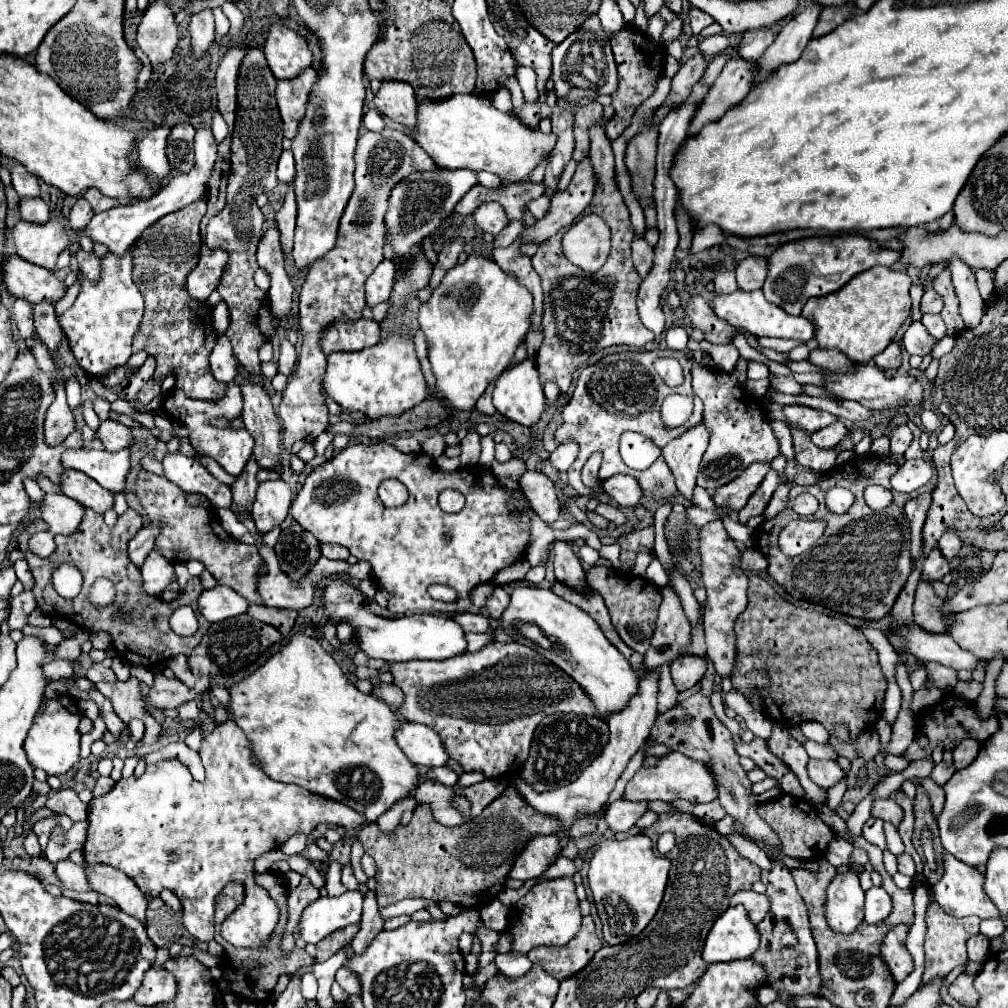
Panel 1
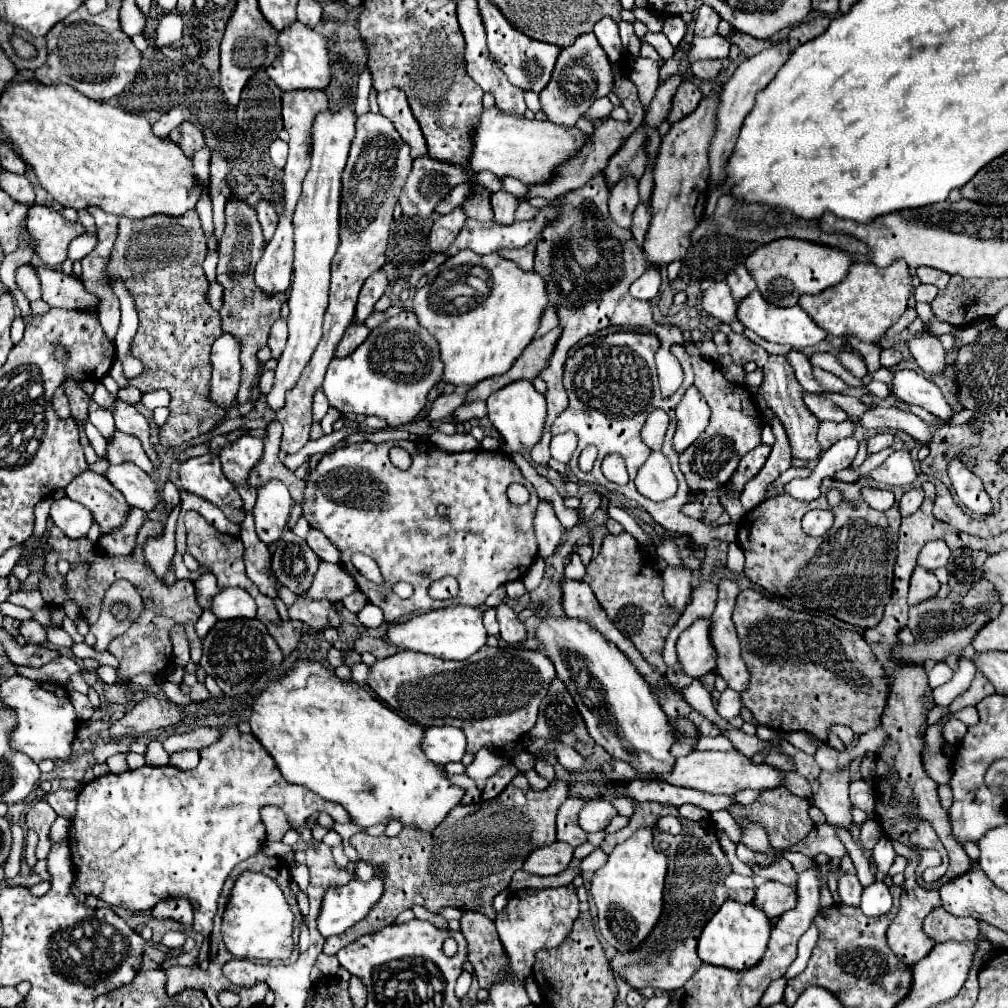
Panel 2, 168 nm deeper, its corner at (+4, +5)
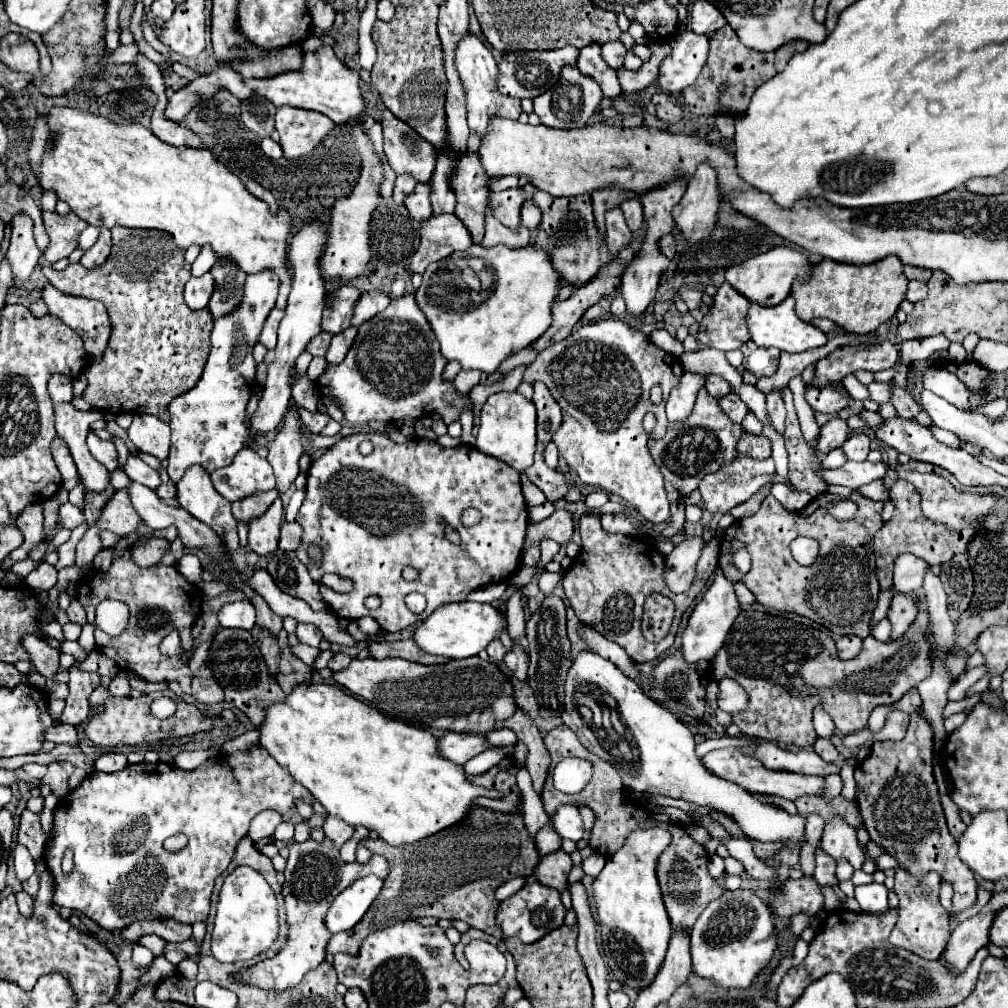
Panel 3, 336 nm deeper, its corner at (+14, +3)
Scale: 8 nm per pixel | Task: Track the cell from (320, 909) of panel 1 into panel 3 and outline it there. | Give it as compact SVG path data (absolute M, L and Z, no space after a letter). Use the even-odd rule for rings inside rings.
M364 876L358 878L352 886L348 886L342 894L338 894L326 914L328 930L344 932L358 924L380 894L382 884L384 882L378 876Z

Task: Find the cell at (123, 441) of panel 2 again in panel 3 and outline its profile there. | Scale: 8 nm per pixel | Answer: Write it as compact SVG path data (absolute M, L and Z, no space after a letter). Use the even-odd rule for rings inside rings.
M134 456L128 458L126 474L128 474L128 478L130 478L132 482L144 484L144 486L148 486L150 490L156 490L156 488L162 484L160 474L158 474L154 468L150 468L148 464L144 464L140 458L134 458Z

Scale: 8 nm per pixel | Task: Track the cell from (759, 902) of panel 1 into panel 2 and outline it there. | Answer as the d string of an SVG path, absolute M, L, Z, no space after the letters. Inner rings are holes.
M764 882L752 900L752 906L760 908L770 920L792 910L796 904L796 888L780 882Z

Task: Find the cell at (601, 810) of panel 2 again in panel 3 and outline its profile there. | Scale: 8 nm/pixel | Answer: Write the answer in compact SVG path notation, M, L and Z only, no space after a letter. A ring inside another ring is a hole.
M572 804L558 806L556 814L550 816L550 822L562 838L568 838L568 840L574 840L574 842L582 840L584 824L582 824L582 818L580 818L580 812L578 812L576 806L572 806Z

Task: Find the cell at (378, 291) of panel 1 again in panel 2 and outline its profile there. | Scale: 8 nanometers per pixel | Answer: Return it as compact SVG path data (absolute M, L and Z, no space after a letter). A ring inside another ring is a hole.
M384 268L376 270L372 276L366 278L360 298L358 298L358 306L356 306L356 320L364 322L372 314L374 304L384 296L386 286L388 286L388 276L386 276Z

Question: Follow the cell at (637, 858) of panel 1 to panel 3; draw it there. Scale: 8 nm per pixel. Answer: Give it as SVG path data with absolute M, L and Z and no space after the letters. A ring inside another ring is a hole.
M622 846L594 880L594 900L608 970L624 986L644 990L656 978L672 936L672 924L656 880L656 862L648 862L646 854Z

